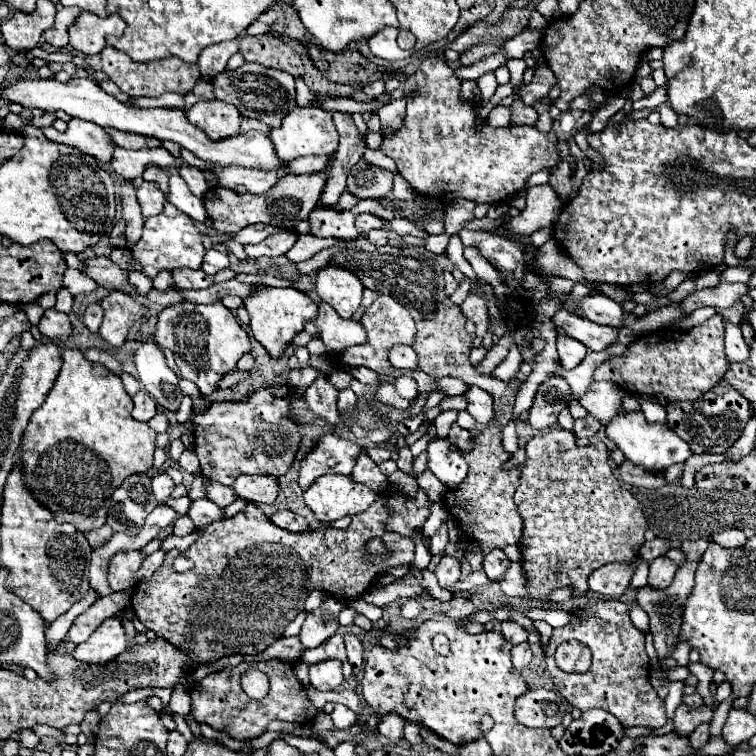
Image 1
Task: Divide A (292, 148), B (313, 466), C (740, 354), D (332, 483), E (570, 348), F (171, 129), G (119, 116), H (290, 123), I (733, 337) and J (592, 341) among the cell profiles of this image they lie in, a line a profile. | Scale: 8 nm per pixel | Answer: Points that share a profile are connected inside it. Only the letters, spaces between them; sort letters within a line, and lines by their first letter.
A H
B
C I
D
E
F G
J

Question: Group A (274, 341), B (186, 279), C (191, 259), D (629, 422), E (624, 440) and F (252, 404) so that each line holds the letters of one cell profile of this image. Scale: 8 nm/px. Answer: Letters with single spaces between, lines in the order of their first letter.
A
B
C
D E
F

